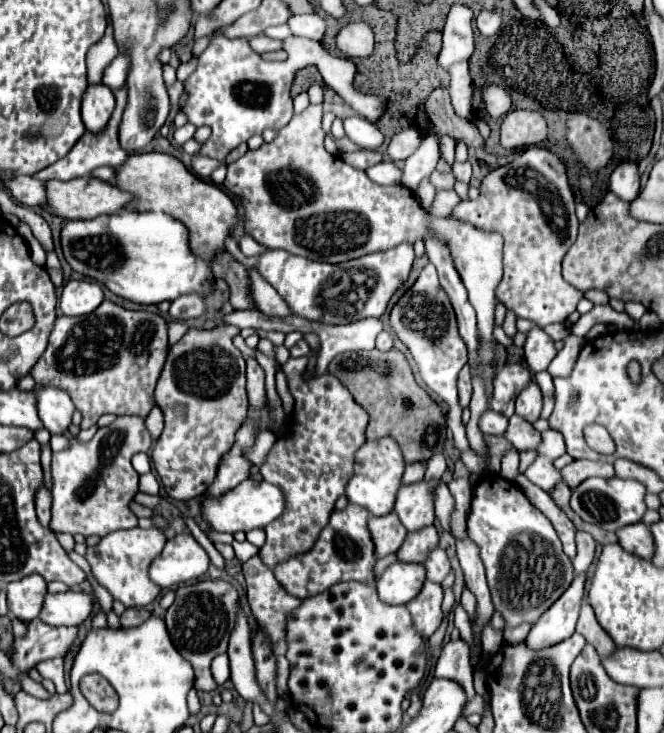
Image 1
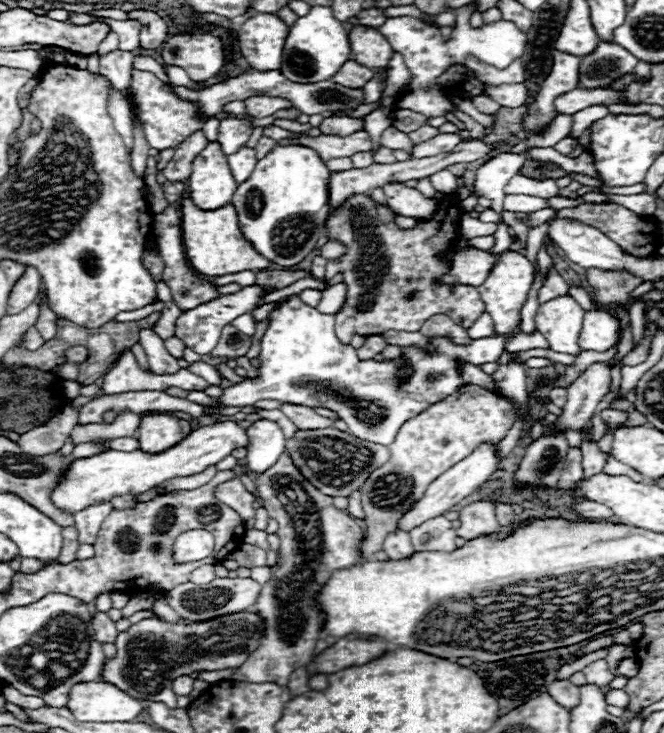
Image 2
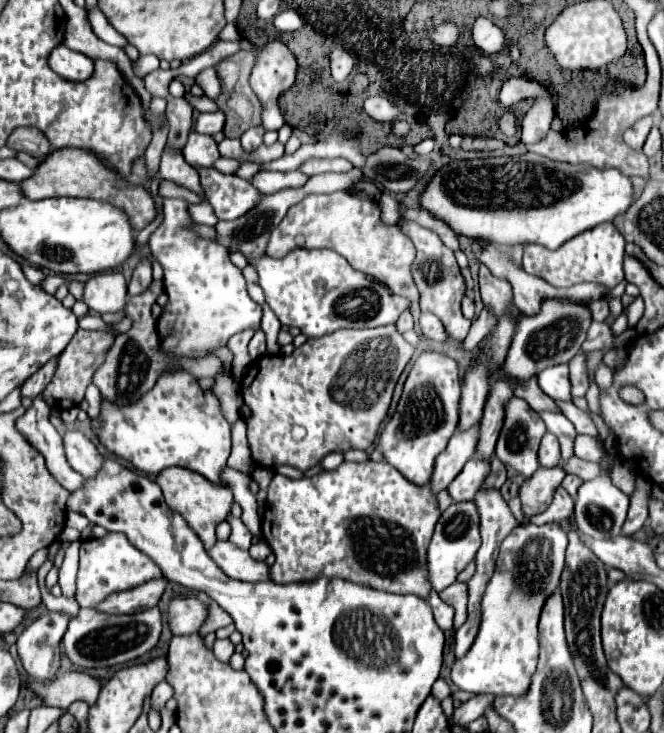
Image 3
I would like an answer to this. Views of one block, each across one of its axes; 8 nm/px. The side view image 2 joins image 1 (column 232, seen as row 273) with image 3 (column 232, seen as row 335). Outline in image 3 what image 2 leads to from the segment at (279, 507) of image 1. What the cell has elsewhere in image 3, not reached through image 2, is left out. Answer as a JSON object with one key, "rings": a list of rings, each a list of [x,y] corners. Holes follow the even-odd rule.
{"rings":[[[166,468],[156,476],[156,482],[164,492],[166,504],[172,510],[176,510],[178,514],[182,514],[182,518],[188,522],[188,526],[204,542],[206,550],[212,548],[212,544],[216,542],[216,532],[214,530],[216,530],[218,522],[226,520],[230,510],[232,510],[232,504],[234,504],[232,492],[224,486],[214,486],[210,480],[206,480],[198,472],[192,472],[192,470],[186,470],[186,468]]]}

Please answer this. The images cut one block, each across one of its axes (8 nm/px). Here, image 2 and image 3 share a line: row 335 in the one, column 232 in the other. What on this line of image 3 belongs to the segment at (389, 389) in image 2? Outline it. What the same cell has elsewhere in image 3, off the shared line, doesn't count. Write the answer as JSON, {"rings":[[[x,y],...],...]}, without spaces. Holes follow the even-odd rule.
{"rings":[[[166,198],[164,200],[164,220],[162,224],[150,234],[148,246],[152,252],[152,260],[160,262],[164,270],[164,292],[168,294],[168,304],[162,310],[162,316],[158,318],[158,334],[162,338],[162,348],[176,354],[176,356],[204,356],[208,350],[214,350],[218,346],[224,346],[230,336],[242,332],[242,330],[260,330],[260,318],[262,308],[248,296],[246,280],[242,272],[230,262],[230,254],[222,244],[210,242],[196,234],[192,226],[196,222],[192,220],[188,212],[190,202],[184,198]],[[228,516],[228,522],[232,524],[232,534],[230,534],[230,542],[234,542],[238,548],[244,548],[244,550],[248,550],[250,548],[250,540],[252,540],[252,534],[250,534],[250,530],[244,526],[244,522],[242,520],[238,520],[238,518],[232,518],[232,516]]]}

